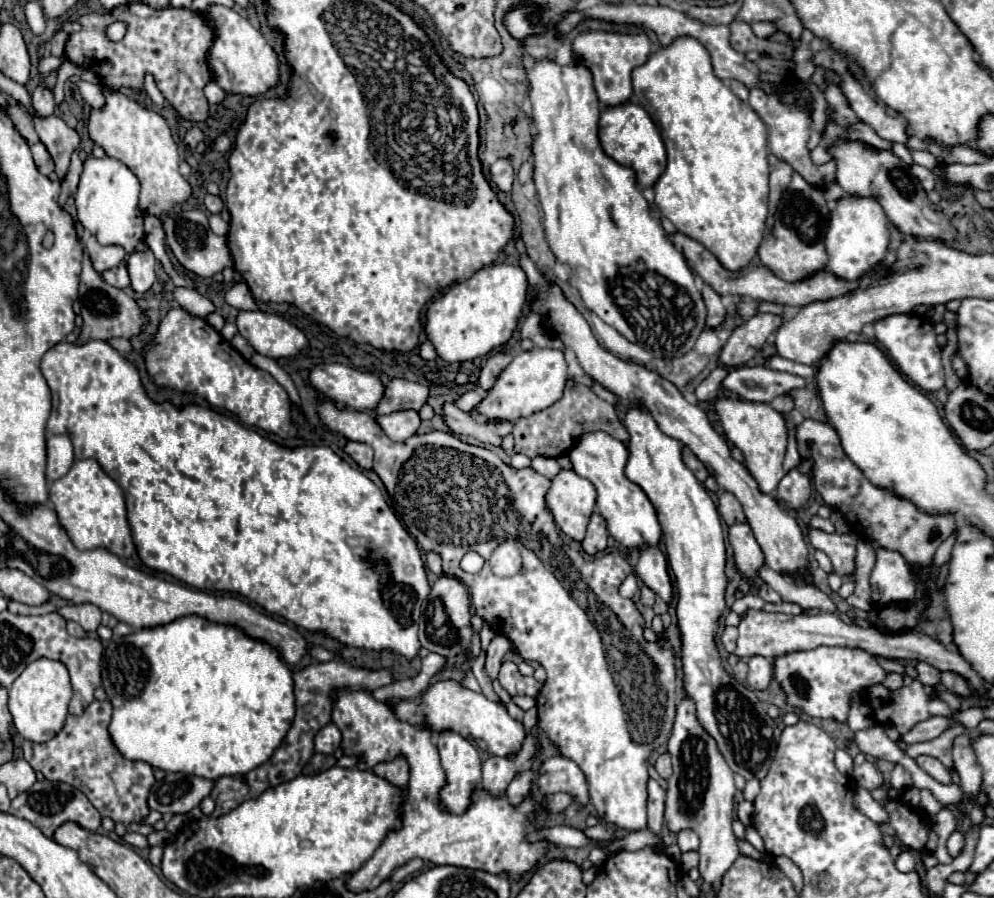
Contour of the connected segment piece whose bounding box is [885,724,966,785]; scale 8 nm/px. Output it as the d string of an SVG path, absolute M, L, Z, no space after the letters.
M957 724L931 741L913 745L907 745L906 743L899 741L901 734L894 727L885 726L885 732L889 738L897 743L900 749L907 753L911 758L916 759L919 755L929 755L937 758L945 765L949 773L951 773L952 782L957 785L960 784L960 777L958 776L957 771L955 771L951 749L954 739L966 732L966 729L962 725Z

